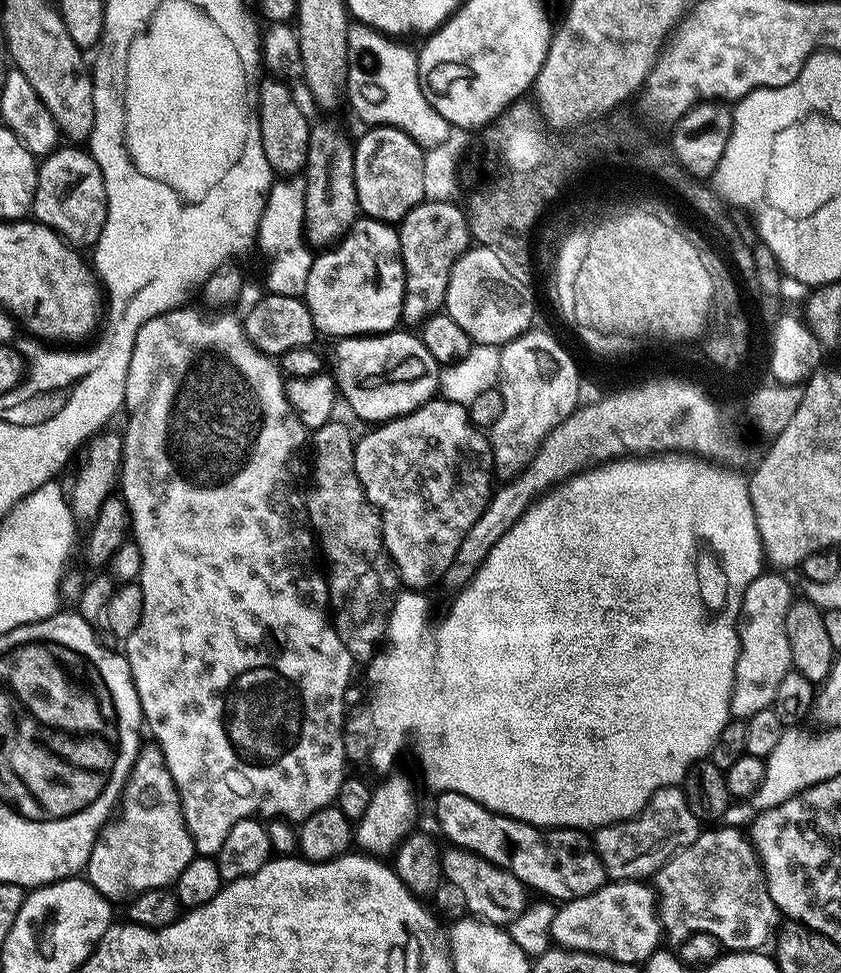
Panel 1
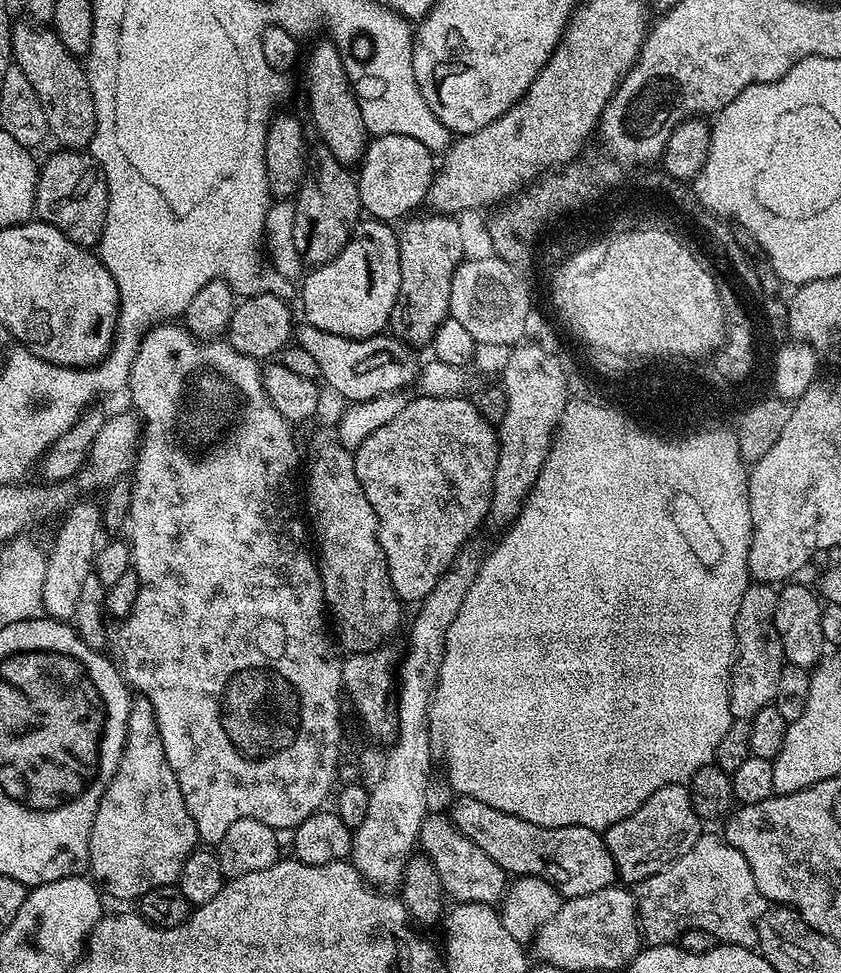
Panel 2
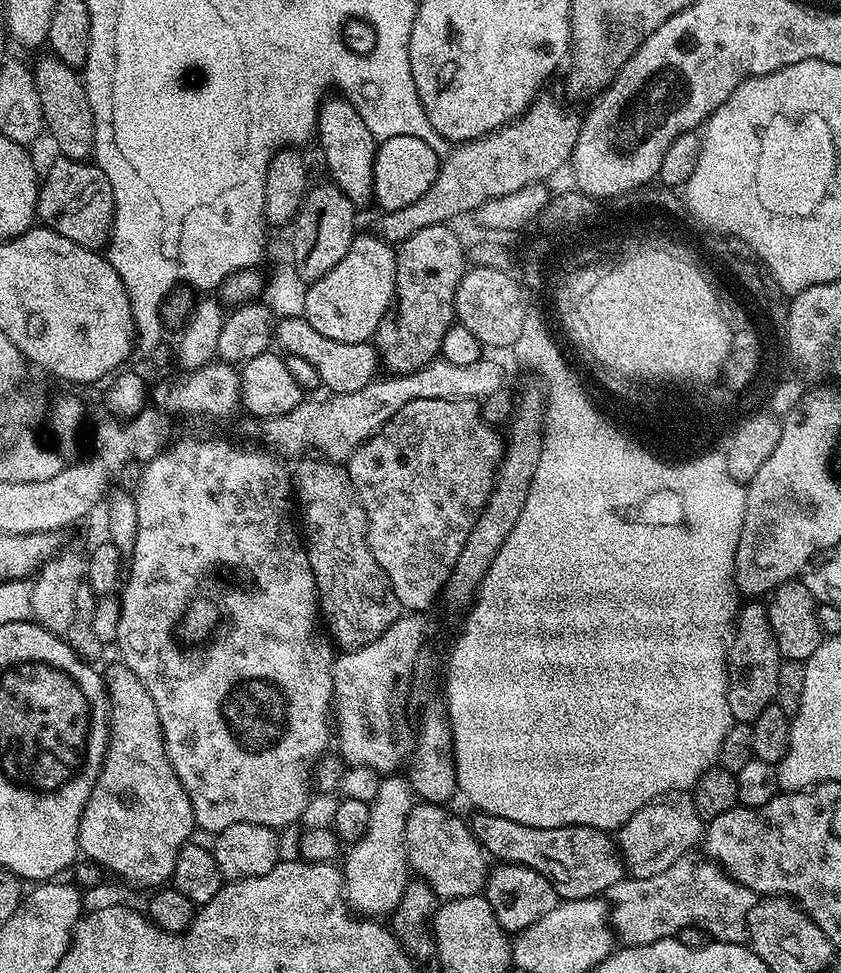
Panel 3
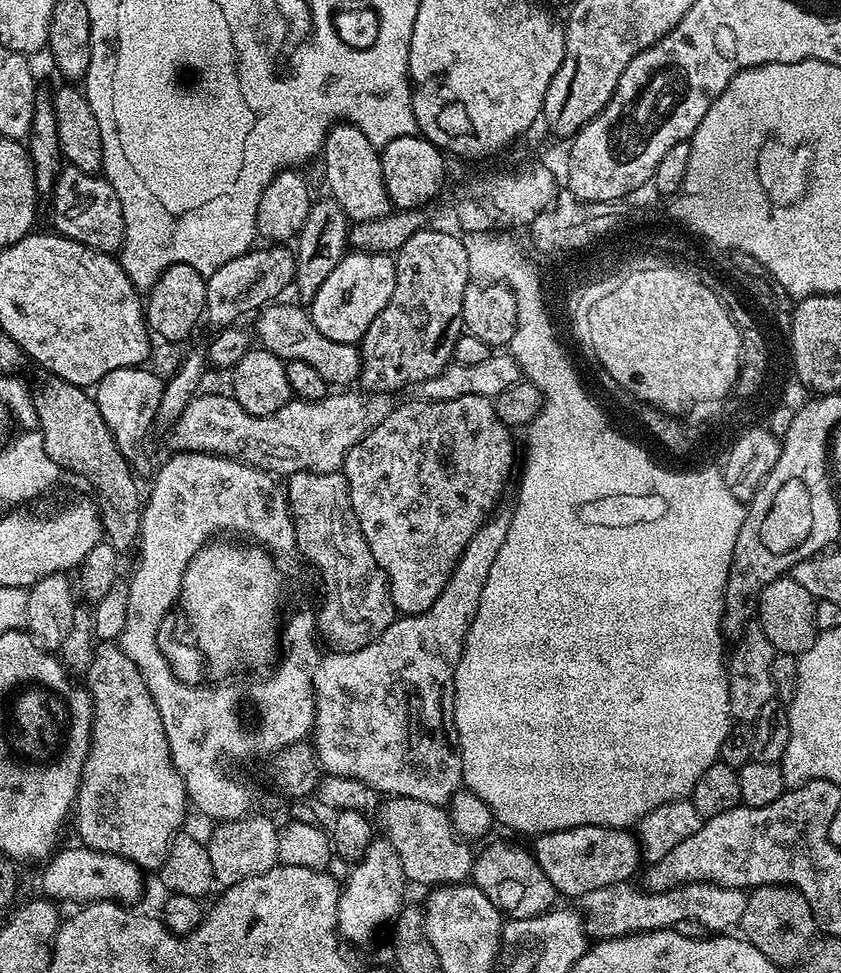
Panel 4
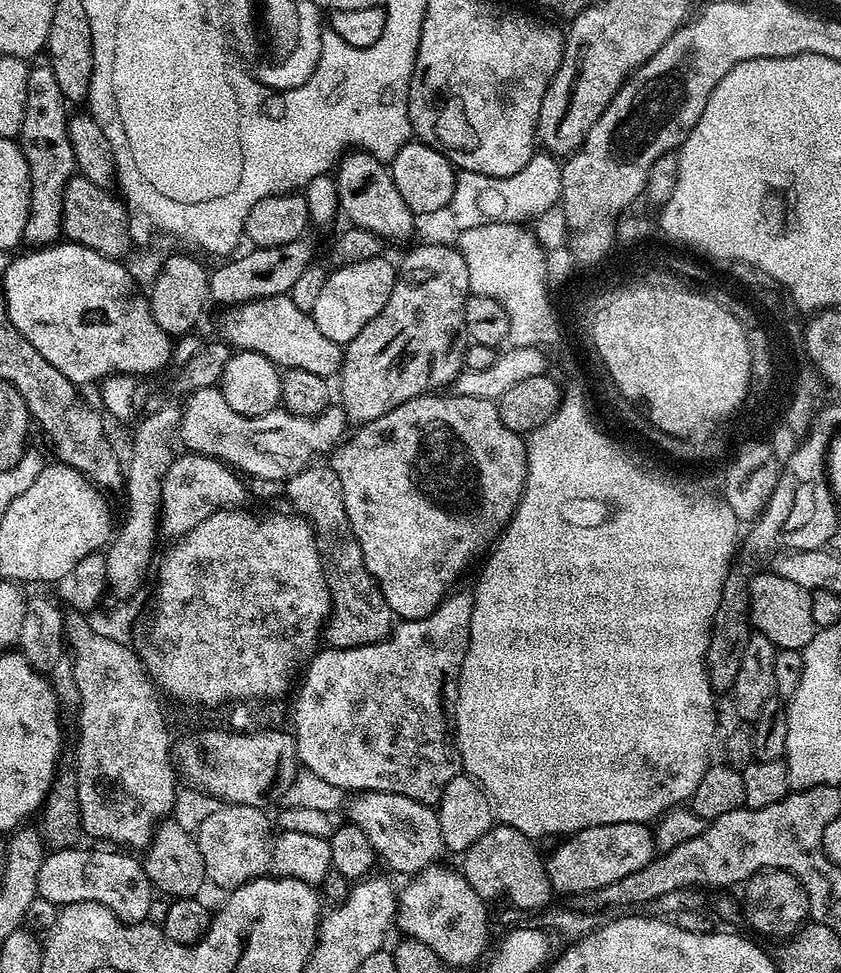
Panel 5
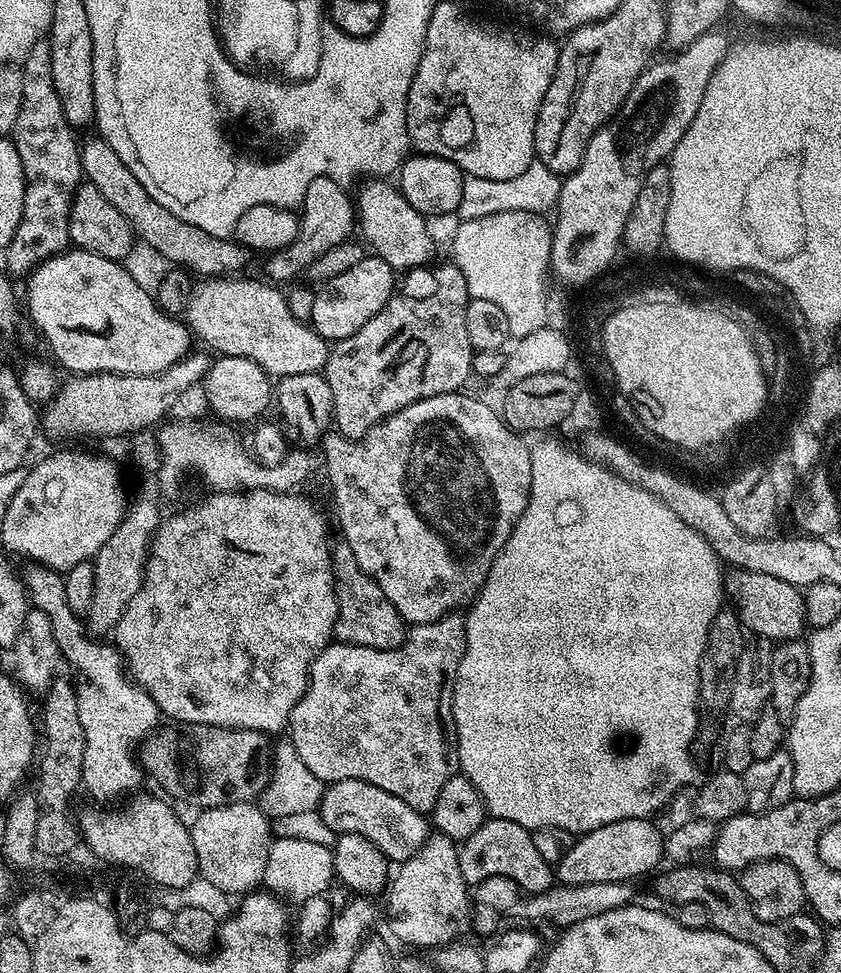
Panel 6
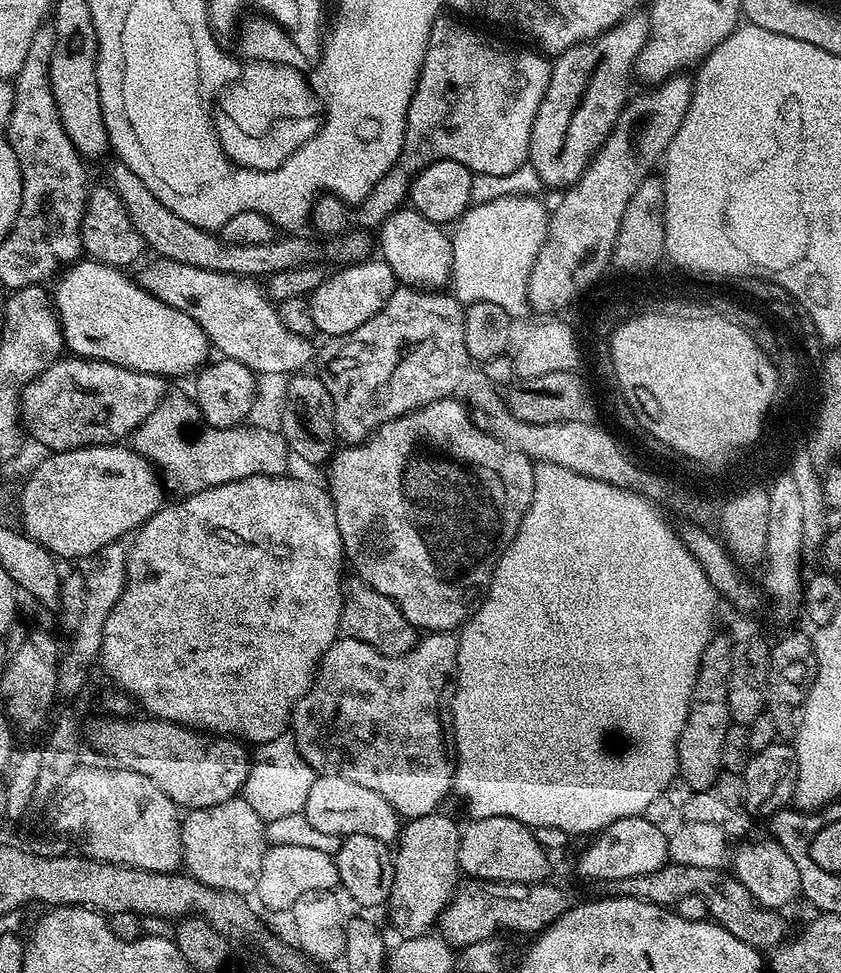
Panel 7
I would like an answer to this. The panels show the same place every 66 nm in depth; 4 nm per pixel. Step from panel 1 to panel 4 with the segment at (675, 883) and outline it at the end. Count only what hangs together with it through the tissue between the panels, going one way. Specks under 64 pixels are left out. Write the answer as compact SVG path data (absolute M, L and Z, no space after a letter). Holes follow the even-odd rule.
M622 882L614 886L590 890L578 898L579 911L587 937L608 939L631 935L634 932L652 932L671 928L682 920L692 920L704 925L710 932L720 934L735 929L745 913L747 895L741 889L718 887L712 883L688 883L668 891L649 892Z

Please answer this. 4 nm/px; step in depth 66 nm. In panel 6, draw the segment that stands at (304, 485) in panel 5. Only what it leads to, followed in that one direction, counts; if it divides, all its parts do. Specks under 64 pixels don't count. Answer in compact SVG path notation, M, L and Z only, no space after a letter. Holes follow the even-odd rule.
M343 542L333 543L332 573L334 574L334 590L338 598L338 618L334 622L333 637L339 643L366 646L374 650L390 650L404 643L406 621L398 614L398 610L382 594L378 582L358 566L358 558L354 558L354 550Z

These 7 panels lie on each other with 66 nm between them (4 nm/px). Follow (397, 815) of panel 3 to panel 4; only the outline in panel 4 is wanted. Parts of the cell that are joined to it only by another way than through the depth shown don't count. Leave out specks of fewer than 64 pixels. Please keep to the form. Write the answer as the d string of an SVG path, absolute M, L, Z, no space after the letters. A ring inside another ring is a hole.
M384 838L373 839L364 857L355 861L351 868L352 873L349 874L348 881L343 881L342 884L336 926L349 945L357 946L356 944L362 943L363 940L370 939L383 924L388 926L395 921L405 903L406 877L399 854Z

